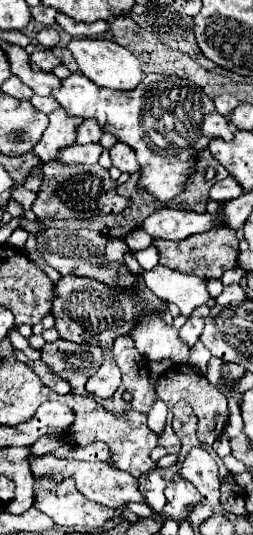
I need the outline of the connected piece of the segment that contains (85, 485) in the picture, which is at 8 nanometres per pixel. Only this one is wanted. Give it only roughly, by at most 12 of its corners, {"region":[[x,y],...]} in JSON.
{"region":[[32,459],[34,478],[72,478],[108,508],[144,502],[138,478],[108,462]]}

